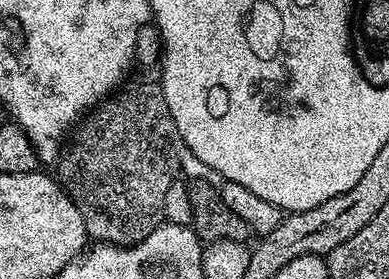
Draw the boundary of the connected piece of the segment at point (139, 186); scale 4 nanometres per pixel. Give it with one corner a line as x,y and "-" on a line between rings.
154,82
124,87
117,92
118,96
115,94
107,98
104,105
81,120
80,126
73,132
70,152
68,147
56,163
57,178
66,188
66,195
74,202
76,209
80,209
87,236
95,244
111,247
136,245
165,220
164,197
168,194
168,185
179,178
178,166
184,156
184,144
162,96
161,86

